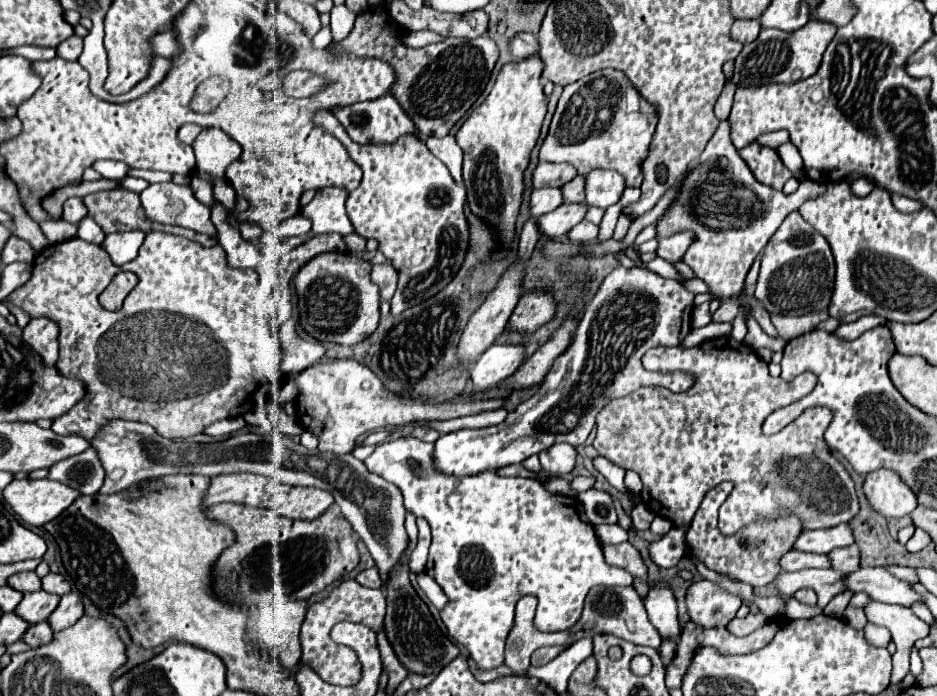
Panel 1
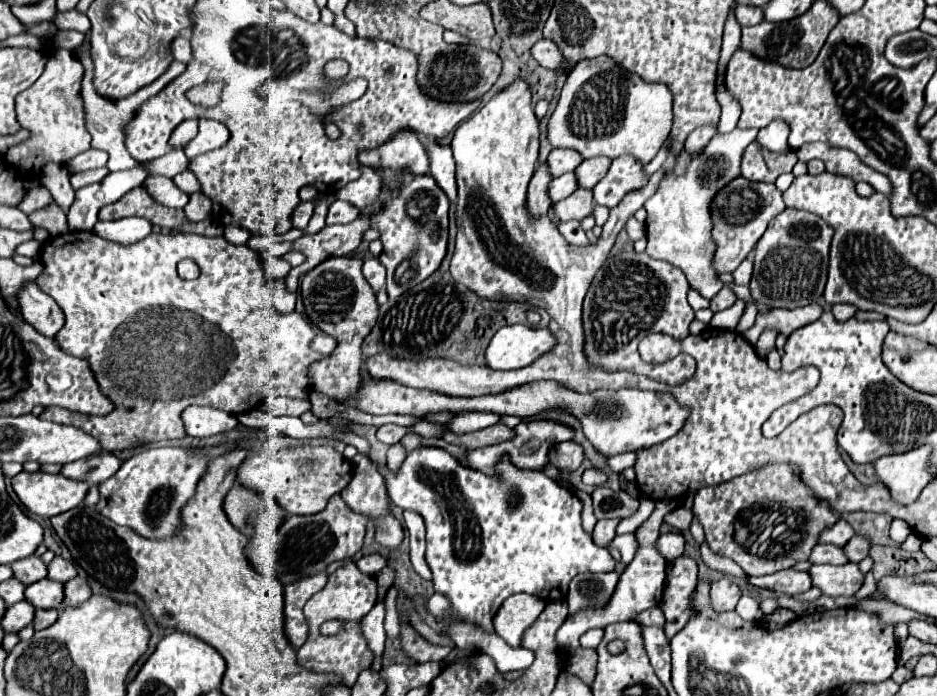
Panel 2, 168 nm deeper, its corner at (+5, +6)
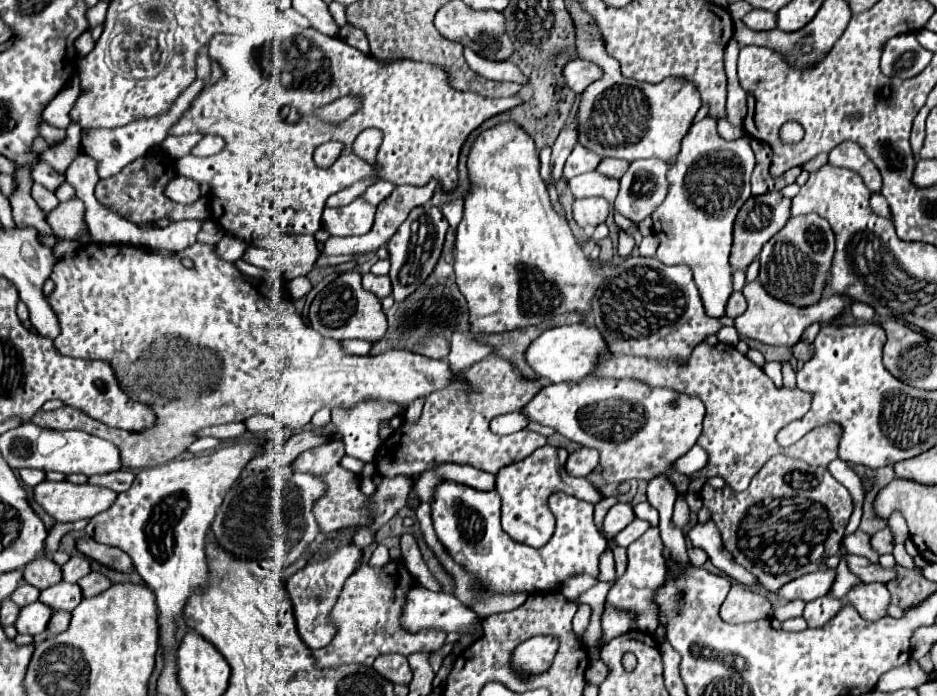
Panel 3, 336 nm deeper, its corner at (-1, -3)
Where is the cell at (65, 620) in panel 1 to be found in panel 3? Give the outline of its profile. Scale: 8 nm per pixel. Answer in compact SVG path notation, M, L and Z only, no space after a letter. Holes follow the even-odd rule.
M91 571L89 575L85 575L85 577L79 581L79 587L81 587L83 597L95 597L95 595L99 595L101 591L105 591L109 585L111 585L109 579L103 577L103 575L99 575L99 573L95 573L95 571Z

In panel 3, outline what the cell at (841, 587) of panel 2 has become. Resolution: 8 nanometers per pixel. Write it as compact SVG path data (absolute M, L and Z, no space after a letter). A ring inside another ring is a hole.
M857 583L847 593L847 603L851 603L863 619L877 621L887 615L889 591L883 583Z

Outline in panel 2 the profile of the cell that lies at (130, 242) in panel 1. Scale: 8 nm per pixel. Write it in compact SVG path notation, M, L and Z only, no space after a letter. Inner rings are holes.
M131 216L131 218L121 218L121 220L111 220L111 222L97 222L93 228L101 238L107 238L117 244L131 244L139 242L145 236L153 232L153 224L145 218Z

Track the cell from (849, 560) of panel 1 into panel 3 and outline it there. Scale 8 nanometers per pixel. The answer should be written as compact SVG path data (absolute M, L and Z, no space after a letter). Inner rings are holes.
M885 527L881 531L877 531L873 537L871 537L871 547L877 555L885 555L885 553L891 553L893 551L893 535L891 535L891 529Z

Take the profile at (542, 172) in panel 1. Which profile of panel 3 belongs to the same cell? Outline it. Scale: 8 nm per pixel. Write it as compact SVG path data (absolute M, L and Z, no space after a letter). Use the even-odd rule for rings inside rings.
M575 145L575 149L571 151L567 163L565 163L565 179L571 179L575 175L581 175L581 173L587 173L587 171L595 171L595 167L599 165L601 157L597 157L595 153L587 151L585 147L579 147Z

